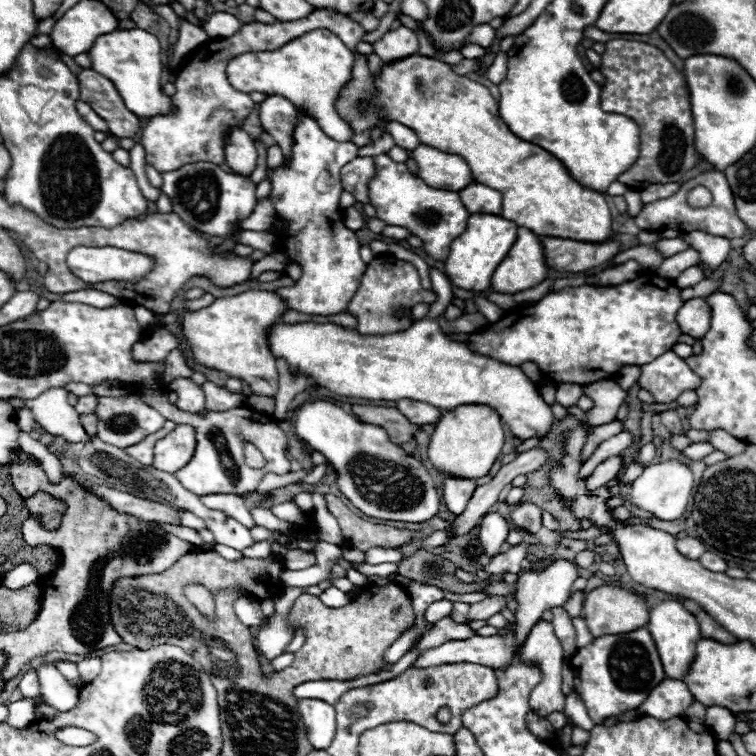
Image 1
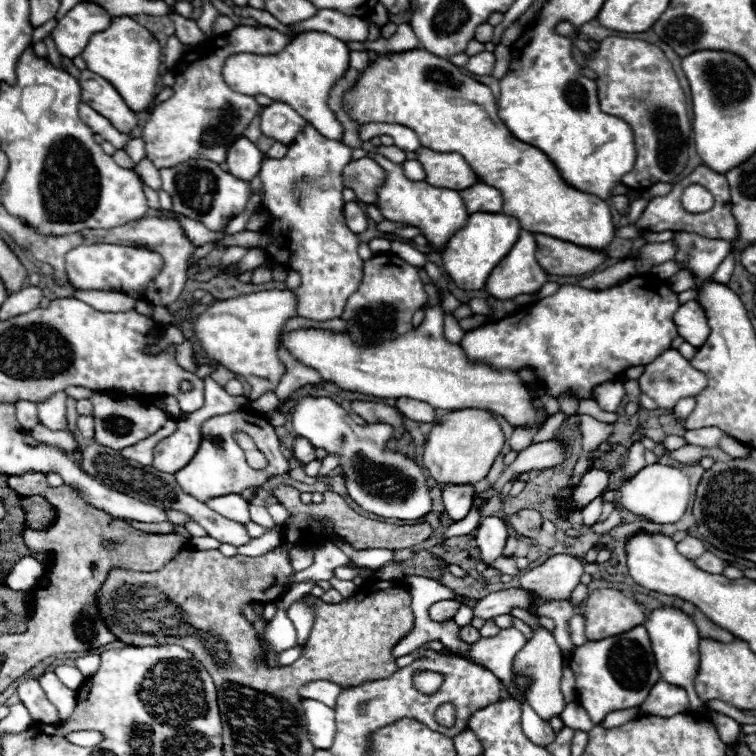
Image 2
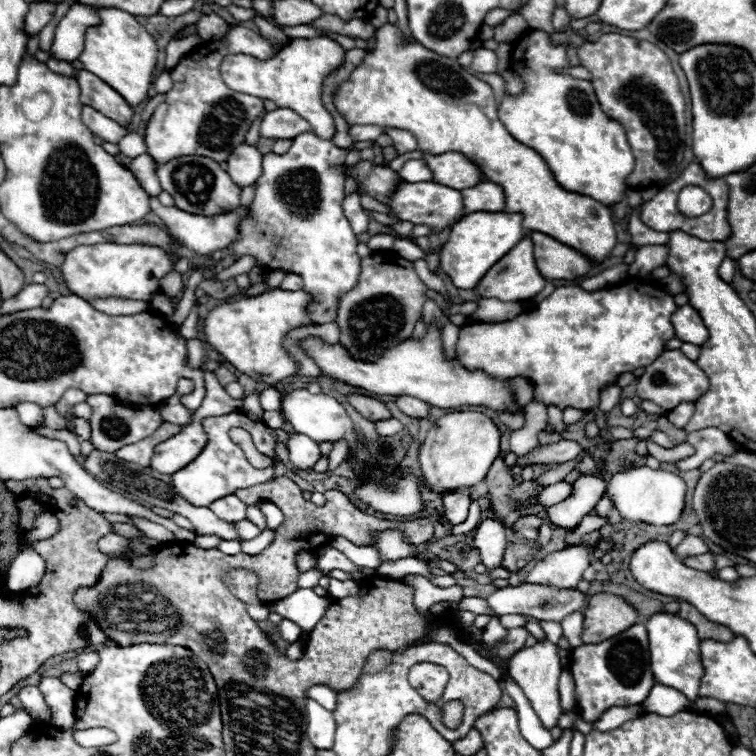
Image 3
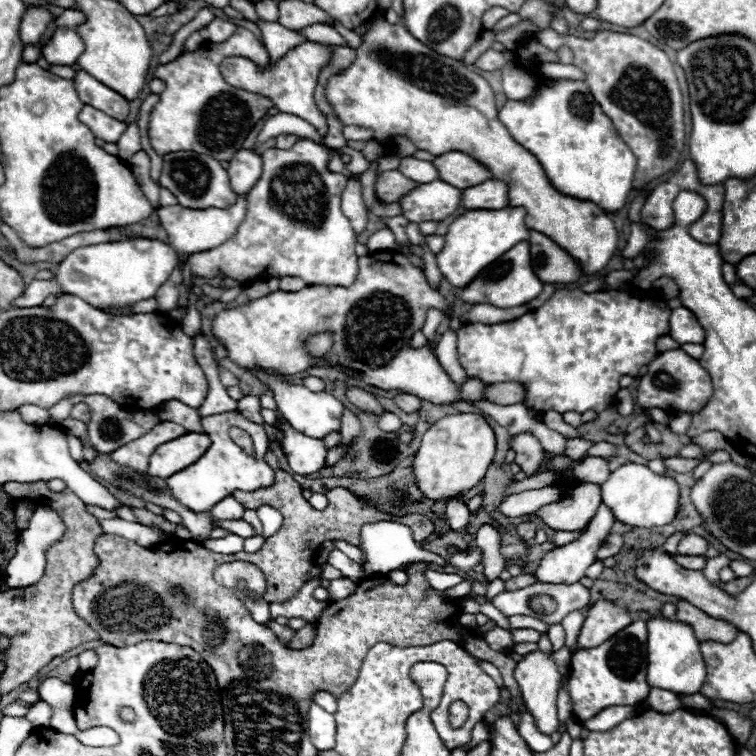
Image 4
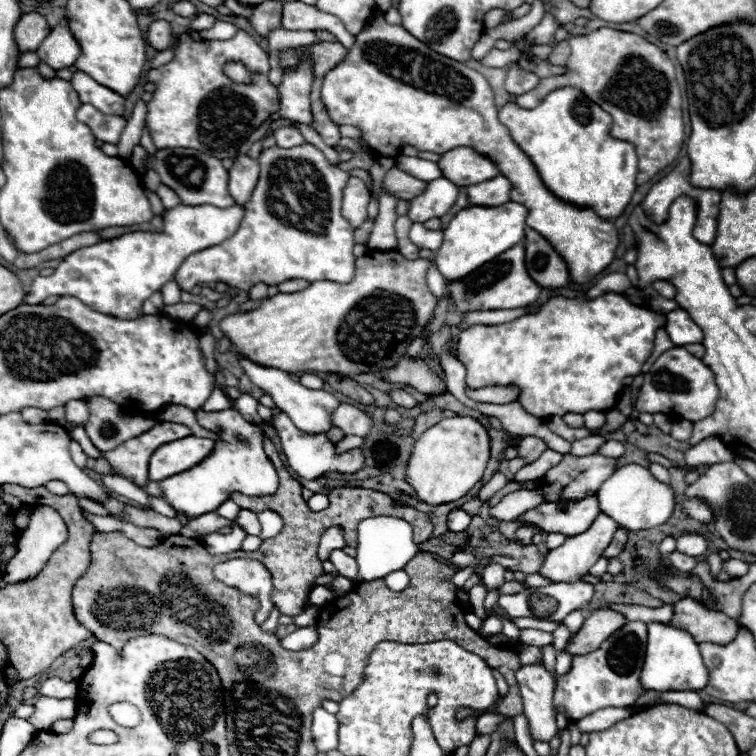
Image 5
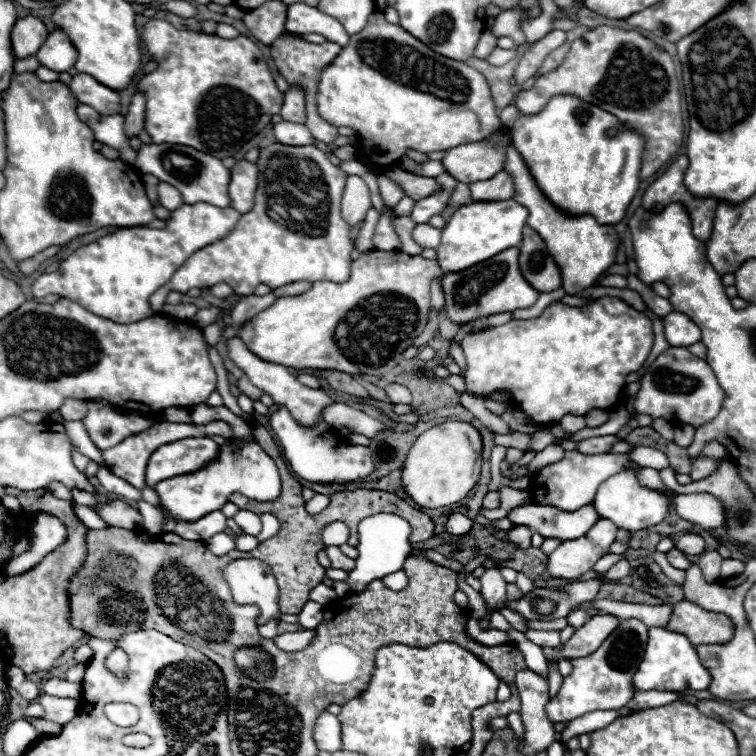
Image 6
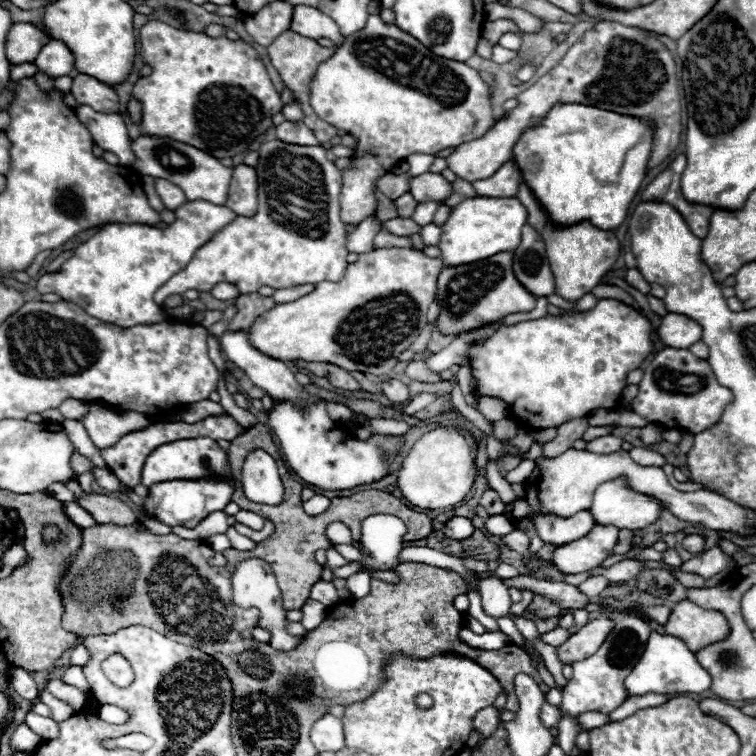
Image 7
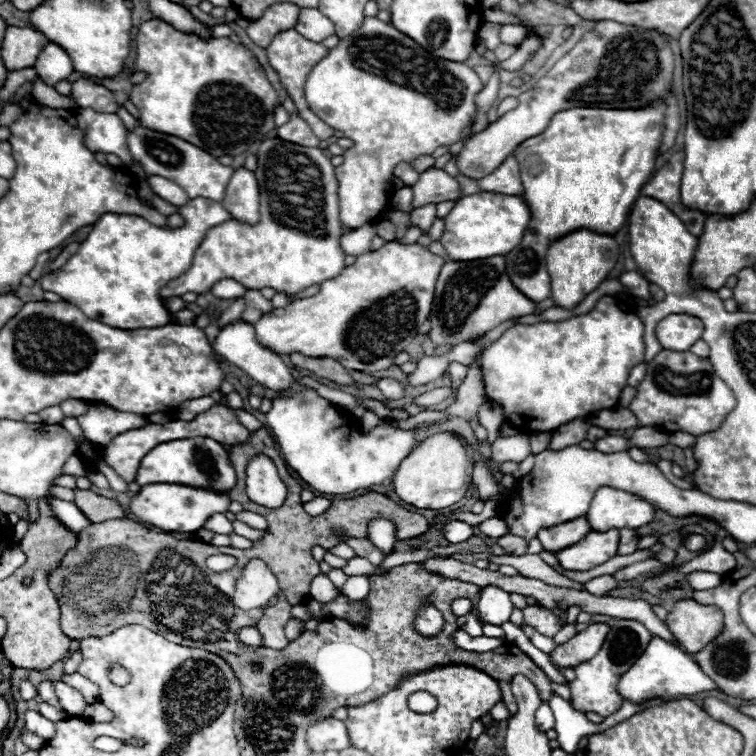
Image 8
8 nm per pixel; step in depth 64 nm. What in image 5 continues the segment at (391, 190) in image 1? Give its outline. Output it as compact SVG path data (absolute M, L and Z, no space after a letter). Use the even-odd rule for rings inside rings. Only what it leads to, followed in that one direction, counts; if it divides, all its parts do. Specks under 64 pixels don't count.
M440 176L428 184L428 190L414 200L410 200L408 218L412 222L426 222L430 218L440 218L446 214L458 196L458 186L448 178Z

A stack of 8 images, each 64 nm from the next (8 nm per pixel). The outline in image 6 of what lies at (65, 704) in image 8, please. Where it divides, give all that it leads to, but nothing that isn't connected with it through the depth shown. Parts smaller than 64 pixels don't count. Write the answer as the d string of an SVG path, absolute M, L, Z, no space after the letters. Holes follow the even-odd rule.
M60 678L46 680L42 686L42 692L58 696L58 698L74 698L74 700L80 700L80 696L82 696L80 684L72 684L72 682L60 680Z

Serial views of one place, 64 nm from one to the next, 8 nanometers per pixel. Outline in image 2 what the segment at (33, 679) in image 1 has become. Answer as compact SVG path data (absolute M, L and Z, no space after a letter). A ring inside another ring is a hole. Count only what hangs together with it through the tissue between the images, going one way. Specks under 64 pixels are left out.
M26 680L18 686L18 696L20 702L28 708L30 716L36 722L44 722L44 724L56 724L58 722L58 712L56 708L46 700L38 680Z

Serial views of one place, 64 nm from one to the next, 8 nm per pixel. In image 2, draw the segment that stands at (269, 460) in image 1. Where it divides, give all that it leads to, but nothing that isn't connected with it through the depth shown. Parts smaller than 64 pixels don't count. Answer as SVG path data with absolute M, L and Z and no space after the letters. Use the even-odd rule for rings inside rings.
M228 412L222 416L212 416L202 424L202 444L200 450L196 452L196 456L188 462L188 466L184 466L182 470L178 470L174 474L176 482L180 484L180 488L186 494L192 494L194 498L198 498L200 502L206 502L210 498L216 496L224 496L224 494L238 494L242 490L246 490L248 486L262 486L268 482L270 476L274 474L284 474L290 470L288 460L280 454L280 438L276 436L274 428L268 424L264 414L250 414L250 412ZM242 430L246 434L250 434L250 438L254 440L254 444L258 446L258 450L262 450L268 458L268 466L266 470L254 470L248 466L246 458L242 454L238 454L238 444L232 438L232 432Z

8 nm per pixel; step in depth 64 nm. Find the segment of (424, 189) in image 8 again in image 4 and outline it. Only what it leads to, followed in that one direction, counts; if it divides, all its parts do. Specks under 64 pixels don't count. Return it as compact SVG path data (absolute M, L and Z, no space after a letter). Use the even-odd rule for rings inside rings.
M388 170L380 178L376 178L376 194L384 202L398 202L408 194L408 190L414 190L418 182L406 178L400 170Z

